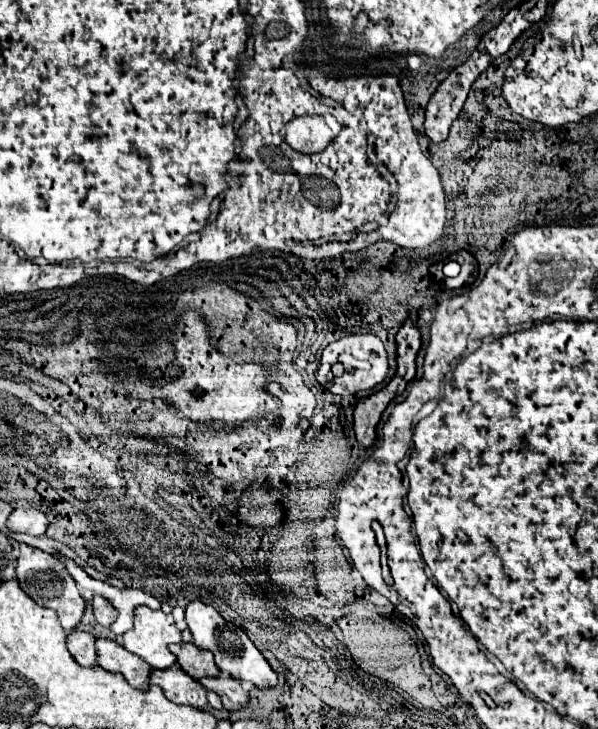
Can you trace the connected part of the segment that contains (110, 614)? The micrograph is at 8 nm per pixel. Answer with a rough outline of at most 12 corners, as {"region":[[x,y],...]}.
{"region":[[94,594],[92,608],[98,624],[110,626],[118,610],[100,594]]}

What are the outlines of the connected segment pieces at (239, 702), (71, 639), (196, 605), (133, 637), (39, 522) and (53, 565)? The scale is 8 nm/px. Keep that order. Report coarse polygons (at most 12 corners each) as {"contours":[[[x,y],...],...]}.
{"contours":[[[202,678],[200,684],[222,698],[226,710],[250,704],[234,678]],[[70,632],[68,650],[80,666],[98,666],[94,636]],[[204,602],[186,606],[198,648],[222,672],[272,688],[278,674],[242,628]],[[138,606],[120,642],[152,668],[170,668],[180,642],[172,614]],[[16,508],[6,526],[42,536],[50,520],[42,510]],[[18,544],[20,588],[66,632],[86,602],[58,558]]]}

